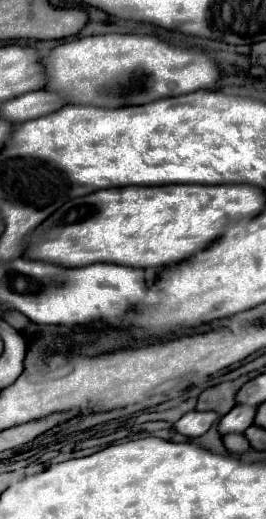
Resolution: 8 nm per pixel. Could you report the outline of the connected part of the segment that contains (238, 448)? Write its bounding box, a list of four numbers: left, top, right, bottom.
[223,435,249,455]

